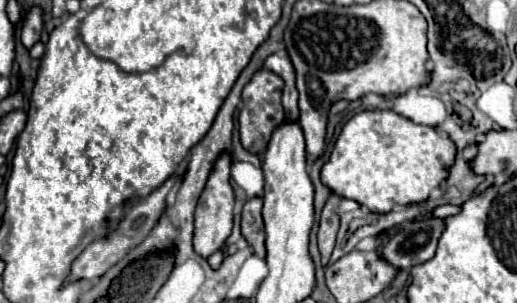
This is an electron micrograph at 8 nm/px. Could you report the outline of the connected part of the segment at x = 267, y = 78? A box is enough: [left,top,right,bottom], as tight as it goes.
[239,69,285,155]

